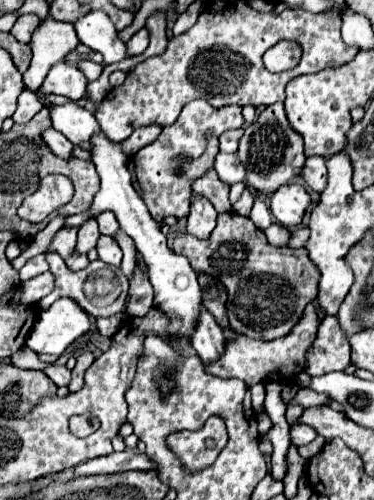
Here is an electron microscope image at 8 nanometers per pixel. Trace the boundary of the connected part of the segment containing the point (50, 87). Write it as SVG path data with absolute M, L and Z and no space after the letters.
M59 62L49 70L41 90L45 94L61 94L77 102L77 100L87 98L87 78L79 70L79 66Z

